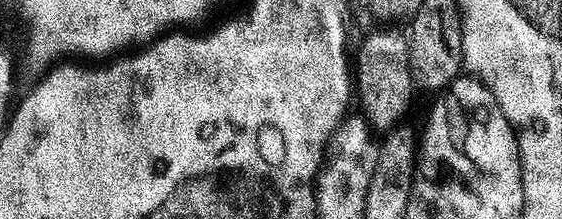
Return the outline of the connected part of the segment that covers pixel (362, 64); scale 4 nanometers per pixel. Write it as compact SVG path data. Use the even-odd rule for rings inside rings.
M379 27L364 39L355 61L357 72L357 101L363 104L362 112L376 130L390 130L404 120L407 108L411 105L411 60L408 34L399 27Z

